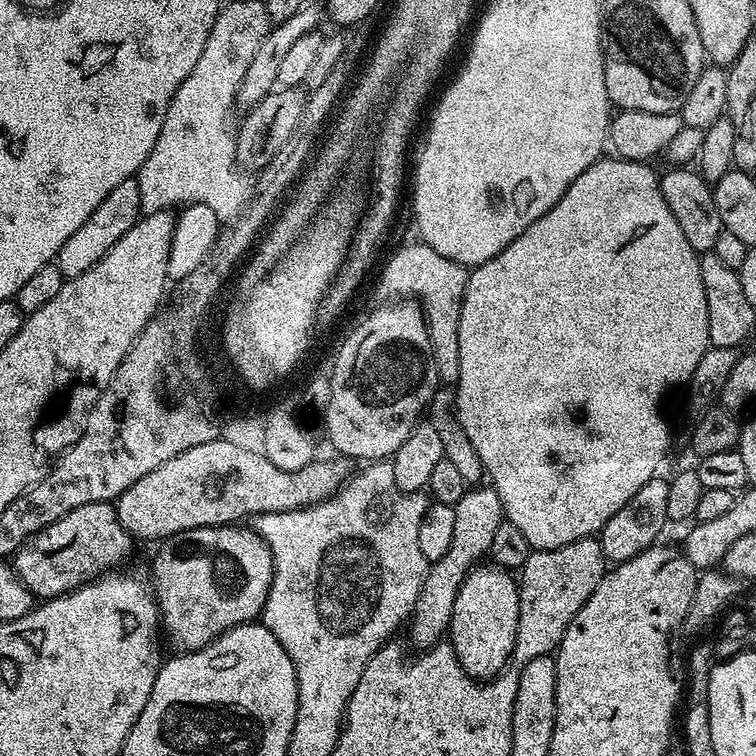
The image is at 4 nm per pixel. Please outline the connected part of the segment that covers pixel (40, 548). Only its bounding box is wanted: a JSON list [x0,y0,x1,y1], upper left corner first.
[14,504,134,598]

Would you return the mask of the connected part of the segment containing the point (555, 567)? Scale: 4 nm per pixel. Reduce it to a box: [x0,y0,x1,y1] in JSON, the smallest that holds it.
[511,536,605,666]

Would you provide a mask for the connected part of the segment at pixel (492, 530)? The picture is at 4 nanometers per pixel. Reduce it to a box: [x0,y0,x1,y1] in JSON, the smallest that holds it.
[407,486,505,650]

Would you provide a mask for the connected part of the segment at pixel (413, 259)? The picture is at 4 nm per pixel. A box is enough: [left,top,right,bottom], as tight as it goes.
[380,242,470,386]

